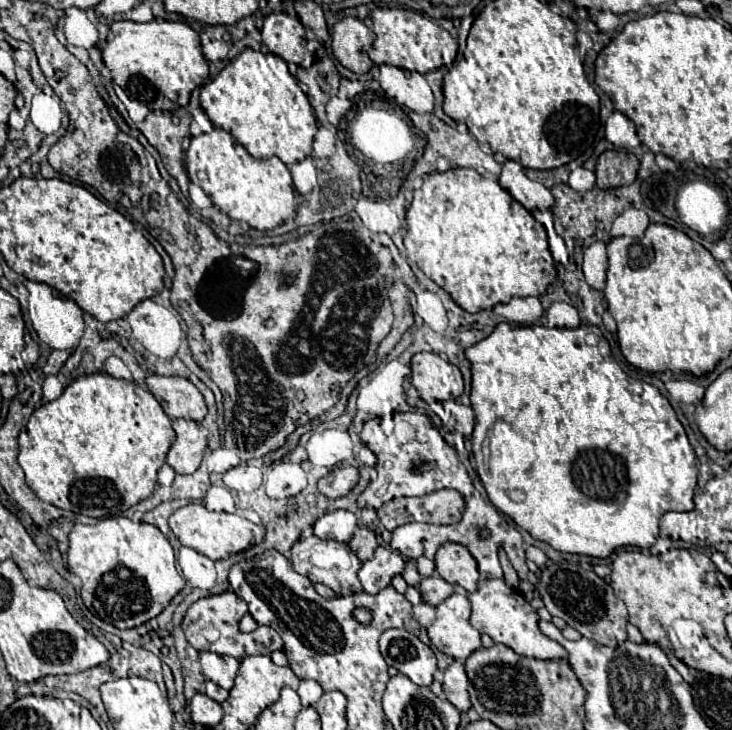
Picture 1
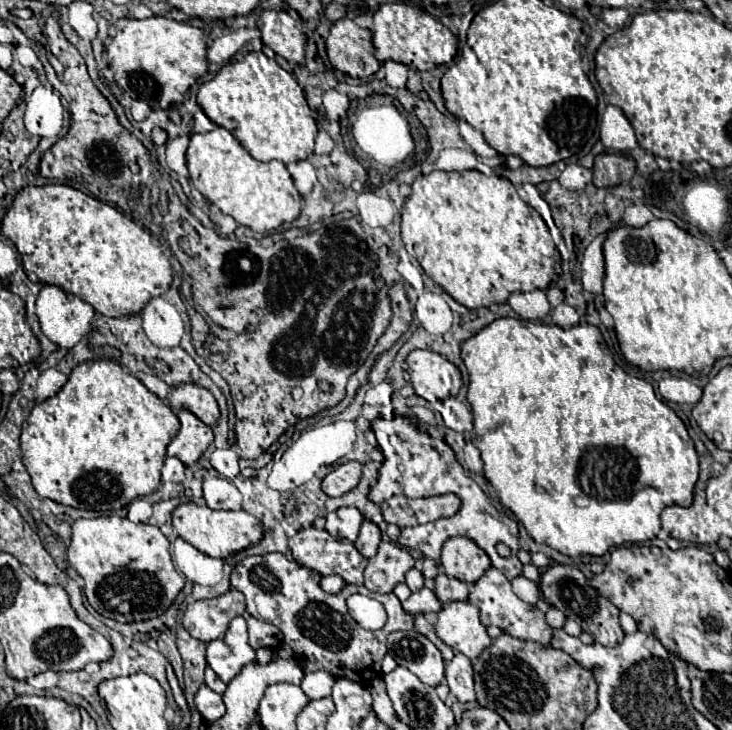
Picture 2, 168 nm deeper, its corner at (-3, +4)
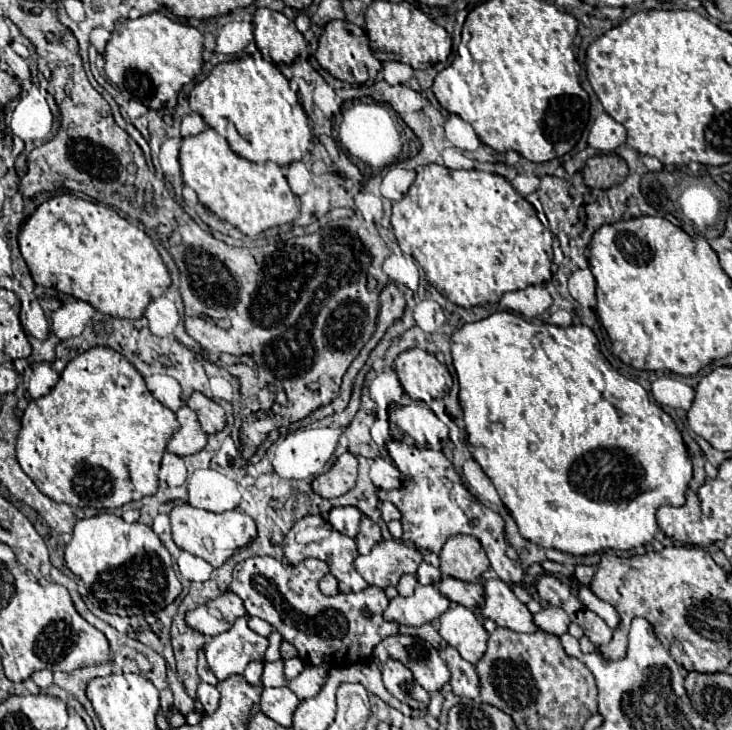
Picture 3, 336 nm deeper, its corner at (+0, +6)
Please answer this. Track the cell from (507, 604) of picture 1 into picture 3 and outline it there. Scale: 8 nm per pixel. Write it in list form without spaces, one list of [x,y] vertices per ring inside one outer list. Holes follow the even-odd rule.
[[[498,577],[484,581],[484,603],[476,607],[476,617],[492,619],[496,625],[512,629],[516,633],[538,631],[528,607],[518,601],[508,583]]]

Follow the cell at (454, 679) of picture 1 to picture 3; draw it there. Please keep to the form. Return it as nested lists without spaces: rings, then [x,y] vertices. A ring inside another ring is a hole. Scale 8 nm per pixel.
[[[446,647],[440,655],[452,673],[452,679],[450,679],[452,691],[458,697],[472,697],[472,699],[478,697],[480,683],[478,683],[478,675],[474,671],[474,665],[468,663],[466,659],[462,659],[454,647]]]

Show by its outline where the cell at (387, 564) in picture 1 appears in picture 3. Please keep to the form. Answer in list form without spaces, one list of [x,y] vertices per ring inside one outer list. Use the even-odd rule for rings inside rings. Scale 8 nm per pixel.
[[[382,539],[368,555],[360,555],[354,561],[354,567],[366,579],[368,585],[386,589],[388,585],[398,585],[404,573],[416,575],[420,563],[422,553],[416,547],[394,539]]]

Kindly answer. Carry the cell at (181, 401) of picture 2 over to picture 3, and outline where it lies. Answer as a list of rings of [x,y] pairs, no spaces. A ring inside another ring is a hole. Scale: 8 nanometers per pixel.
[[[196,391],[186,399],[186,405],[198,413],[198,421],[206,433],[218,433],[224,429],[224,409],[214,399]]]

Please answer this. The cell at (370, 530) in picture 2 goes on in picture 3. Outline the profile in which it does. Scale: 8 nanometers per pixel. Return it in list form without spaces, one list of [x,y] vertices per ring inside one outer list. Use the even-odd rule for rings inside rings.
[[[362,517],[362,523],[360,523],[360,531],[356,535],[356,543],[358,543],[358,553],[360,555],[368,555],[372,551],[372,547],[382,541],[382,535],[380,535],[380,527],[378,523],[370,521],[368,517]]]

